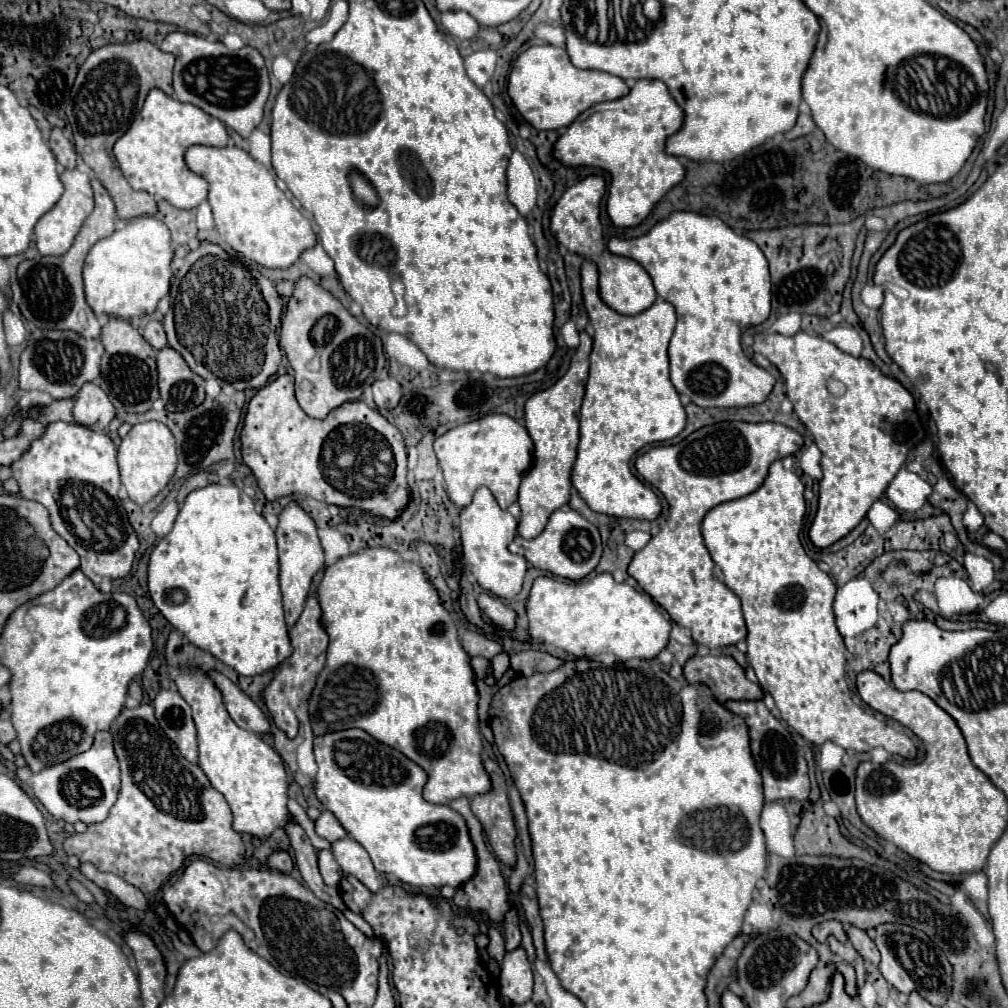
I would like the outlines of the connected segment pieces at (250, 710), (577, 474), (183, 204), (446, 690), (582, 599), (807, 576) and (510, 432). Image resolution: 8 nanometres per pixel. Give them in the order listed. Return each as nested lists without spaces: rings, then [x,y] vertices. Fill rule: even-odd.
[[[208,671],[208,677],[220,689],[222,699],[224,699],[224,707],[238,727],[254,731],[254,733],[266,733],[268,731],[270,725],[266,721],[262,709],[254,701],[250,701],[228,677],[224,677],[218,671]]]
[[[584,261],[580,269],[582,299],[588,319],[594,327],[594,347],[590,355],[590,375],[580,409],[580,443],[578,457],[572,467],[572,485],[586,505],[604,515],[628,519],[656,519],[660,515],[660,501],[656,493],[630,473],[630,459],[636,451],[652,441],[666,441],[676,437],[686,425],[686,413],[680,397],[668,377],[668,341],[676,325],[674,307],[658,299],[650,309],[638,315],[620,315],[610,309],[598,295],[598,271],[592,261]]]
[[[152,89],[138,117],[116,141],[114,157],[132,189],[158,195],[178,209],[192,209],[206,199],[208,183],[200,181],[200,175],[192,173],[184,163],[184,151],[190,145],[226,147],[226,127],[202,109],[190,103],[180,103],[160,89]]]
[[[368,547],[368,549],[360,551],[360,553],[346,555],[346,557],[338,559],[334,565],[326,567],[324,579],[318,585],[318,601],[320,601],[320,607],[322,607],[320,623],[328,631],[330,643],[328,643],[328,653],[326,653],[326,665],[320,671],[318,683],[316,683],[314,693],[310,697],[310,703],[308,703],[314,735],[322,735],[322,733],[330,733],[330,731],[340,731],[340,729],[350,729],[350,727],[362,727],[376,741],[380,741],[380,743],[384,743],[388,747],[394,747],[396,751],[404,753],[408,759],[412,759],[416,765],[420,765],[428,773],[428,781],[424,785],[424,799],[430,801],[430,803],[446,805],[452,799],[458,799],[462,795],[464,797],[474,797],[478,793],[486,793],[490,789],[490,777],[484,771],[482,759],[480,759],[482,741],[480,741],[480,733],[478,733],[478,713],[476,713],[478,691],[476,691],[476,685],[474,685],[474,673],[472,673],[472,667],[470,667],[470,657],[460,647],[458,625],[456,625],[454,617],[440,605],[438,591],[428,581],[426,573],[416,563],[404,561],[392,549]]]
[[[600,573],[580,583],[538,577],[526,601],[528,631],[534,639],[576,657],[612,653],[620,659],[654,659],[668,643],[670,623],[656,611],[656,605],[636,583],[631,585],[635,588],[616,583],[610,573]]]
[[[774,461],[768,469],[768,475],[764,479],[764,483],[750,495],[746,497],[740,497],[740,499],[734,499],[734,501],[726,501],[726,503],[720,503],[716,507],[712,507],[704,521],[702,521],[702,537],[704,537],[704,545],[706,549],[710,551],[710,557],[712,561],[722,569],[724,573],[724,583],[740,597],[742,601],[742,613],[744,613],[744,619],[746,619],[746,627],[748,627],[748,637],[746,637],[746,643],[748,643],[748,651],[746,651],[746,657],[748,657],[748,663],[752,665],[756,677],[758,677],[758,683],[762,687],[766,687],[766,691],[774,697],[774,703],[782,715],[782,719],[792,727],[796,729],[804,739],[812,741],[814,745],[820,745],[824,741],[832,741],[844,749],[854,749],[854,751],[870,751],[874,747],[884,747],[888,753],[898,753],[902,757],[908,757],[908,759],[914,759],[916,757],[916,747],[912,743],[912,739],[904,733],[898,733],[894,727],[890,727],[888,723],[884,723],[880,717],[876,715],[868,715],[862,707],[854,705],[852,703],[852,697],[850,697],[850,691],[848,691],[848,685],[846,685],[846,647],[844,647],[844,641],[836,629],[836,623],[834,623],[834,611],[832,611],[832,601],[834,601],[834,595],[836,595],[836,585],[834,581],[830,579],[828,573],[824,573],[802,549],[800,545],[800,527],[802,527],[802,519],[804,519],[804,513],[806,513],[806,503],[804,503],[804,485],[802,481],[798,479],[798,475],[790,469],[784,469],[780,461]]]
[[[486,415],[462,423],[434,441],[434,451],[444,473],[448,497],[458,507],[466,507],[478,487],[488,487],[502,509],[508,509],[518,497],[518,485],[532,463],[532,439],[528,431],[508,415]]]

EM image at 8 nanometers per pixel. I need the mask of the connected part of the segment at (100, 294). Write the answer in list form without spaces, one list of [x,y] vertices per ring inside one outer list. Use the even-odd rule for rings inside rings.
[[[152,215],[136,217],[124,229],[100,239],[84,263],[84,291],[86,303],[94,315],[110,315],[130,319],[136,315],[154,313],[158,301],[170,289],[170,231]]]

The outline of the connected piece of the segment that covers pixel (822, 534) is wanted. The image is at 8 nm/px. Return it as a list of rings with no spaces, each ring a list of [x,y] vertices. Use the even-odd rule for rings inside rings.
[[[804,331],[796,333],[794,337],[784,335],[762,335],[754,337],[754,351],[770,359],[782,373],[786,381],[786,393],[794,405],[794,413],[806,425],[806,429],[814,435],[818,449],[822,451],[822,479],[820,479],[820,497],[818,497],[818,511],[810,525],[810,541],[816,547],[828,547],[848,535],[868,513],[870,505],[880,499],[888,483],[894,479],[898,469],[904,465],[908,451],[924,437],[918,413],[914,409],[914,397],[892,377],[886,377],[872,361],[862,357],[852,357],[840,351],[834,343],[818,337],[808,335]],[[834,377],[846,385],[846,393],[834,401],[836,409],[832,409],[832,401],[826,391],[826,381]]]

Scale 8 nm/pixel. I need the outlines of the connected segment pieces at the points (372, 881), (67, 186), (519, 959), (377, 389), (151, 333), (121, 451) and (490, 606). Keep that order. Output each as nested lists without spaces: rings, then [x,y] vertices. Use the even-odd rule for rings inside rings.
[[[344,837],[332,845],[334,859],[342,867],[344,873],[354,875],[362,881],[372,893],[378,893],[386,885],[386,875],[378,873],[366,853],[366,849],[350,837]]]
[[[78,169],[72,171],[64,171],[60,175],[60,181],[64,185],[64,193],[58,199],[58,203],[44,213],[38,223],[36,223],[36,247],[42,255],[64,255],[70,247],[74,237],[78,235],[84,219],[92,213],[94,209],[94,199],[92,199],[92,189],[90,189],[90,177],[86,173],[80,173]]]
[[[522,947],[506,953],[500,971],[500,993],[510,999],[512,1005],[522,1005],[532,999],[532,969]]]
[[[392,377],[386,379],[378,379],[372,383],[372,393],[374,393],[374,403],[380,409],[394,409],[398,407],[400,399],[402,399],[402,387],[398,381],[394,381]]]
[[[150,321],[150,323],[144,327],[144,339],[146,339],[154,349],[162,349],[162,347],[168,345],[168,339],[166,339],[166,333],[164,333],[160,321]]]
[[[158,421],[134,425],[118,445],[118,467],[120,467],[120,481],[126,487],[128,497],[138,505],[148,503],[168,485],[168,481],[176,471],[176,443],[170,429]]]
[[[480,593],[478,595],[478,607],[490,619],[490,623],[494,623],[496,627],[502,627],[508,631],[514,629],[516,613],[512,609],[508,609],[498,597],[492,597],[488,593]]]

